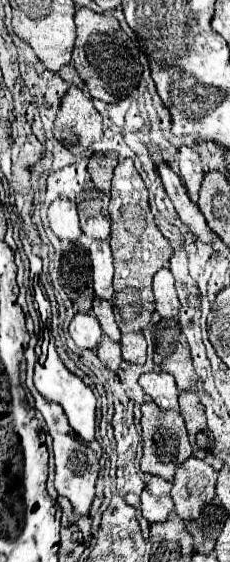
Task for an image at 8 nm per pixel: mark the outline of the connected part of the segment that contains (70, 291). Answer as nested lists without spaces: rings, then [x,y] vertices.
[[[73,245],[61,259],[61,287],[73,301],[79,313],[91,313],[93,309],[93,275],[89,253],[83,245]]]

